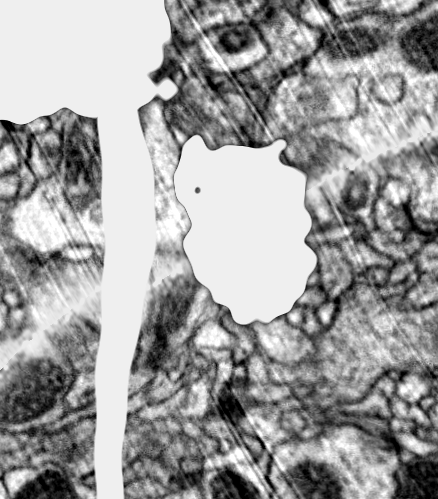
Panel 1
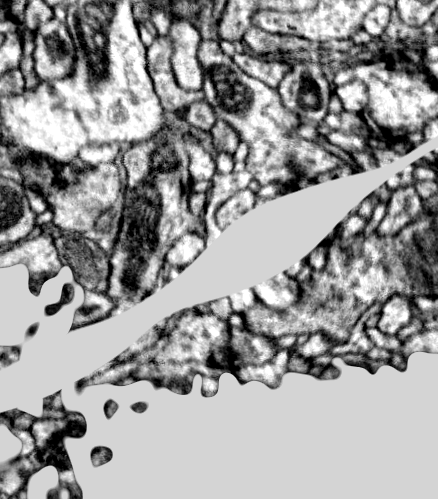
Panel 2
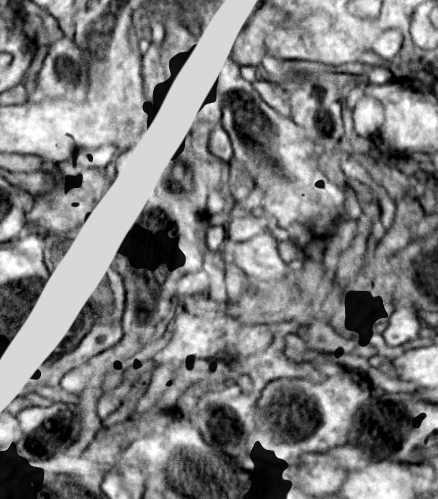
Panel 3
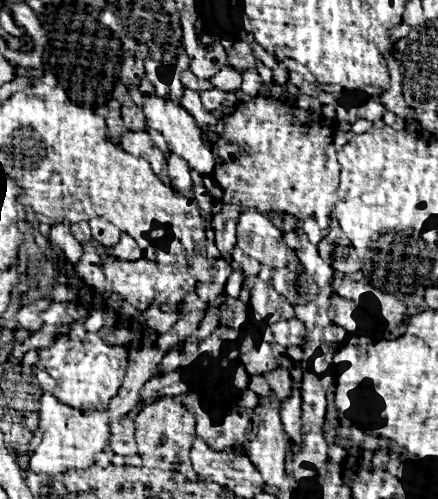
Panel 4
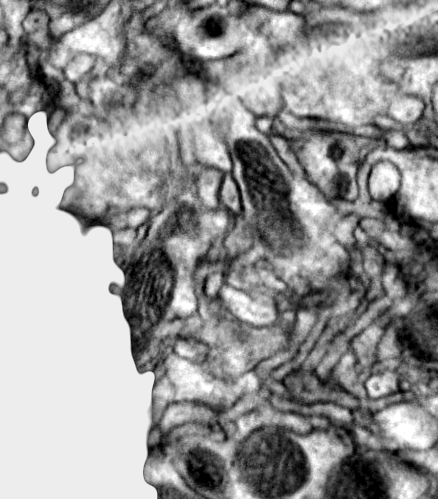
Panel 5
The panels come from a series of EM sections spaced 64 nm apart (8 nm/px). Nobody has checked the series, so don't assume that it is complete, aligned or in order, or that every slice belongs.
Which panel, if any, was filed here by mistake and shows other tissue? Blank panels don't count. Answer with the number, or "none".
4

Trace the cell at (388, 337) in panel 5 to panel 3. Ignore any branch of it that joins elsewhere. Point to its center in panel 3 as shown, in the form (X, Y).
(404, 329)

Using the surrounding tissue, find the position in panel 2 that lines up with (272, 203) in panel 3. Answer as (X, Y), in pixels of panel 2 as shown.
(252, 165)

